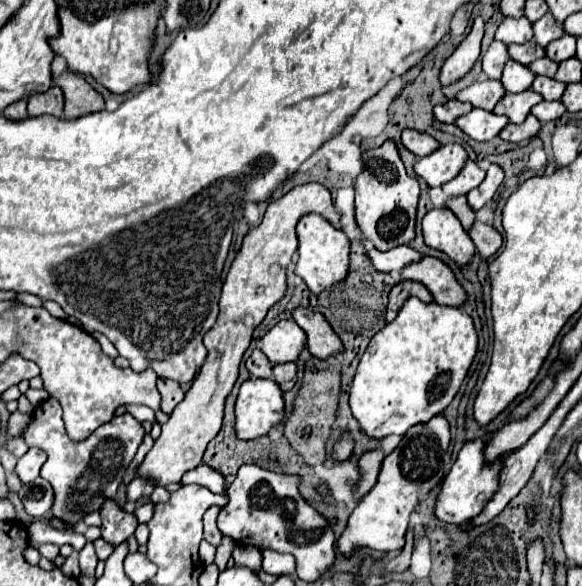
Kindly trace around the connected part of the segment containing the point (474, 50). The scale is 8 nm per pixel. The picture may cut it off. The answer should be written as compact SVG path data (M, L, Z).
M476 17L468 37L444 61L444 65L440 69L440 85L450 85L450 83L458 81L460 77L464 77L472 69L472 65L476 63L476 59L480 55L482 35L484 35L484 21L482 21L482 17Z

